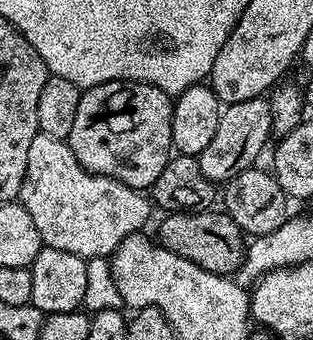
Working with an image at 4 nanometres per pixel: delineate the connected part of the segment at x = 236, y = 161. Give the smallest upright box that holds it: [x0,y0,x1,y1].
[198,96,272,183]

